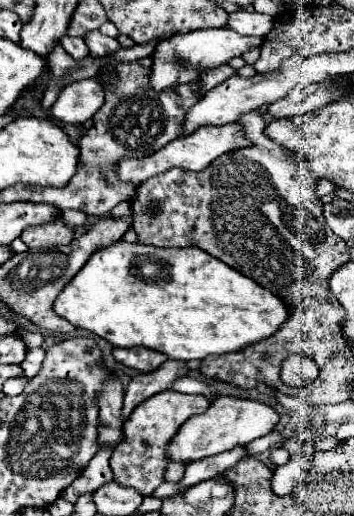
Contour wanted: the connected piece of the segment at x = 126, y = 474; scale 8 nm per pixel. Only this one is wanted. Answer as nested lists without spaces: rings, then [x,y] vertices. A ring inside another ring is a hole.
[[[160,391],[158,395],[152,395],[150,399],[142,401],[132,415],[124,421],[124,439],[122,443],[112,451],[110,467],[114,473],[114,481],[124,487],[134,487],[140,495],[152,495],[154,489],[164,483],[164,471],[166,463],[170,461],[166,455],[166,447],[170,439],[178,433],[180,425],[196,415],[204,413],[210,407],[210,401],[204,395],[186,395],[178,391]]]

